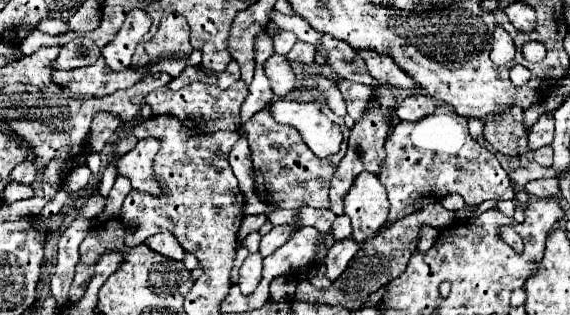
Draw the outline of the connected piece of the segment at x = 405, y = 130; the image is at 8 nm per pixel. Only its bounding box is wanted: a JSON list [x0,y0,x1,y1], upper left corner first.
[377,110,515,224]

